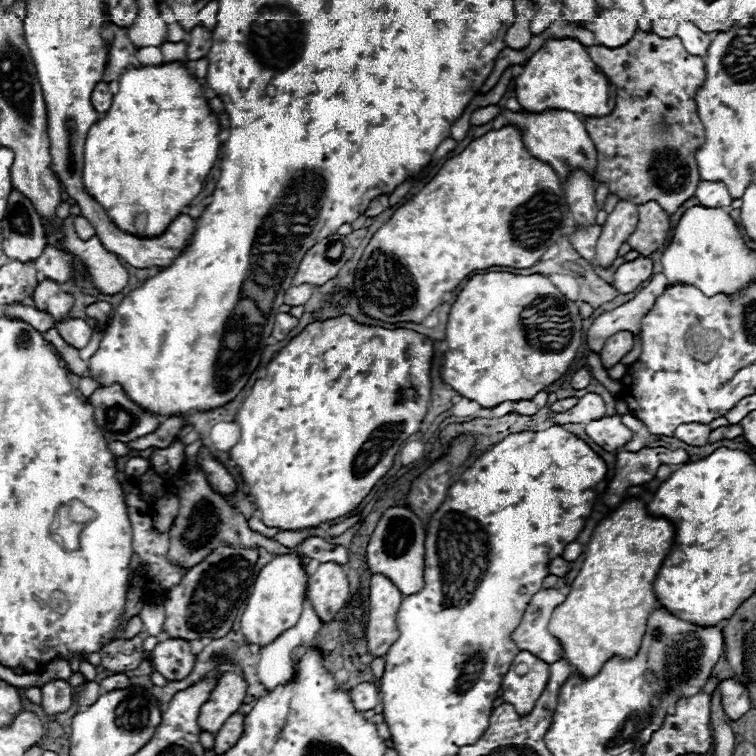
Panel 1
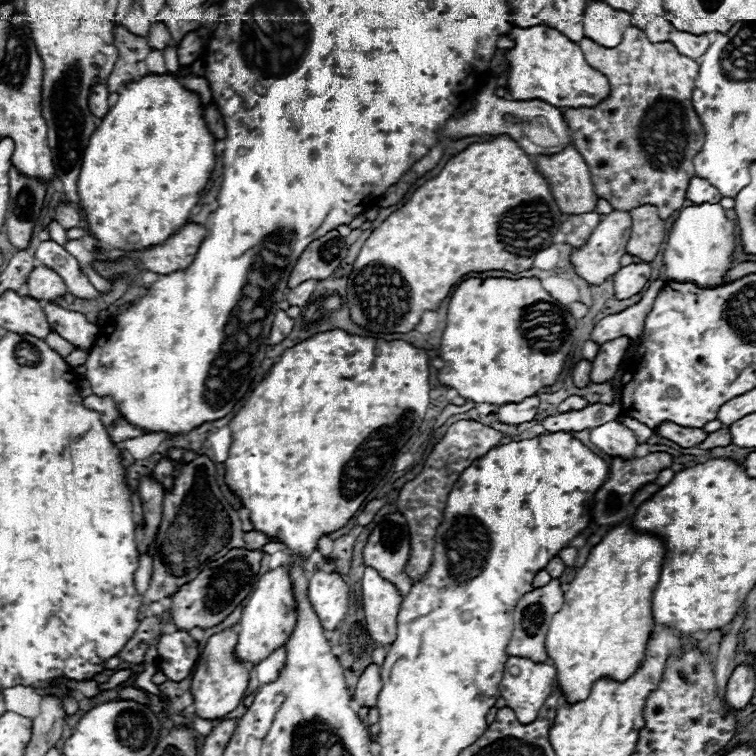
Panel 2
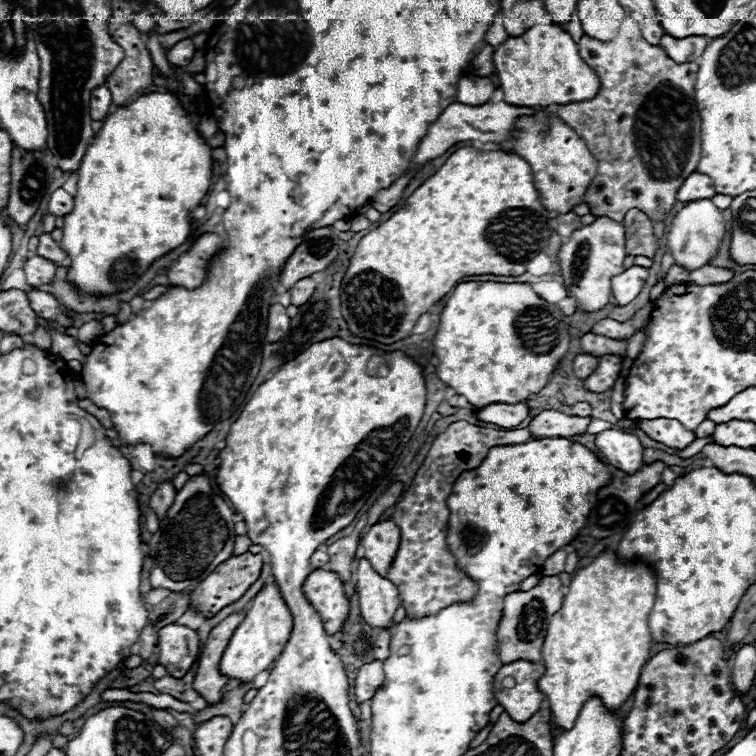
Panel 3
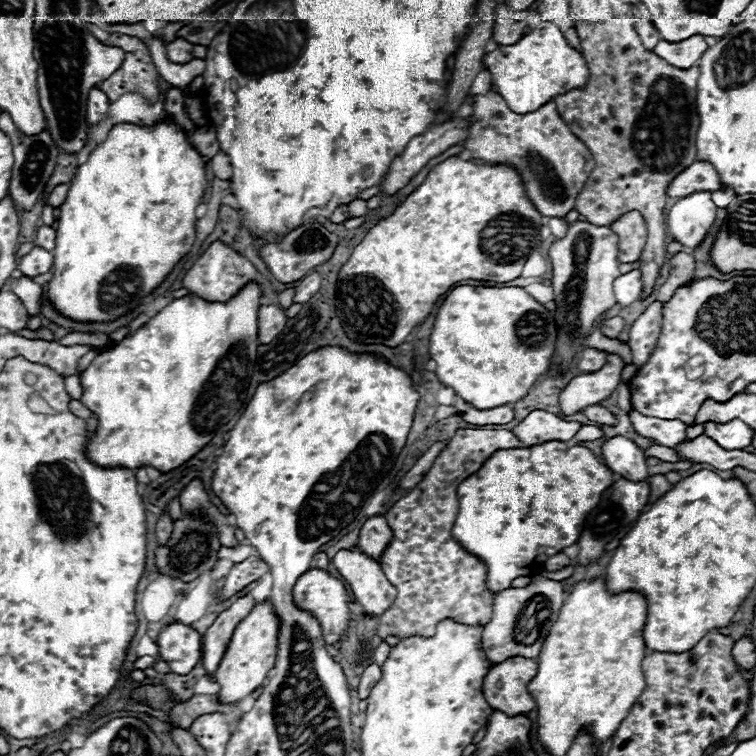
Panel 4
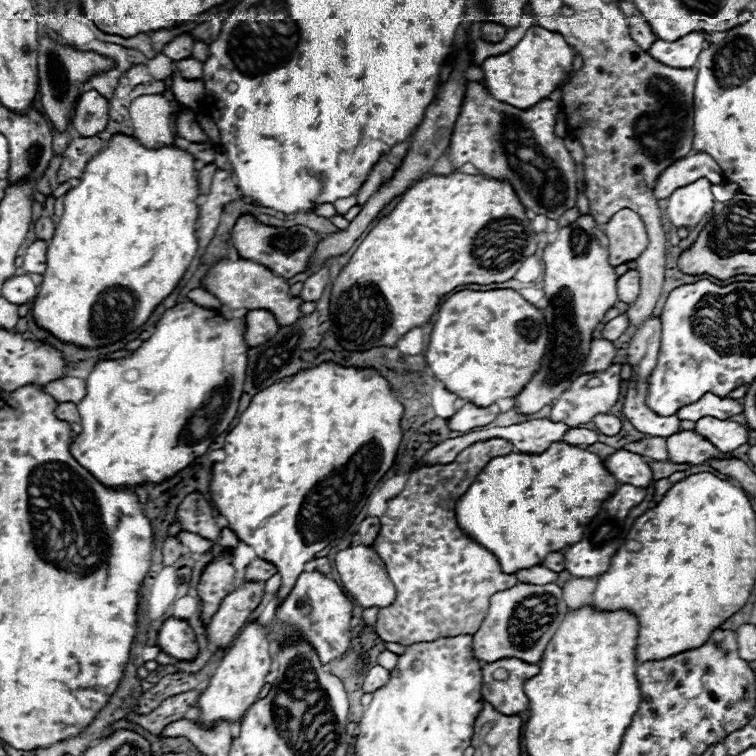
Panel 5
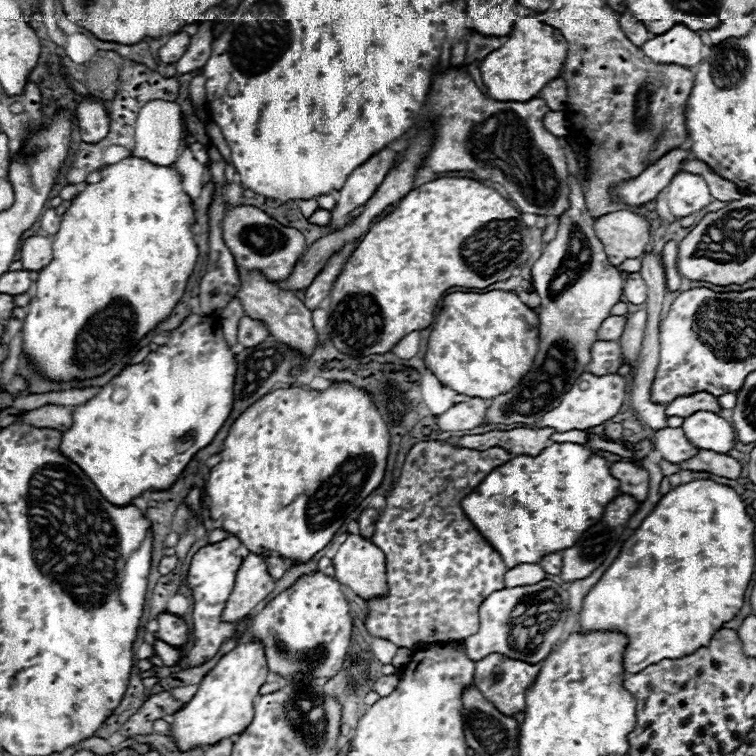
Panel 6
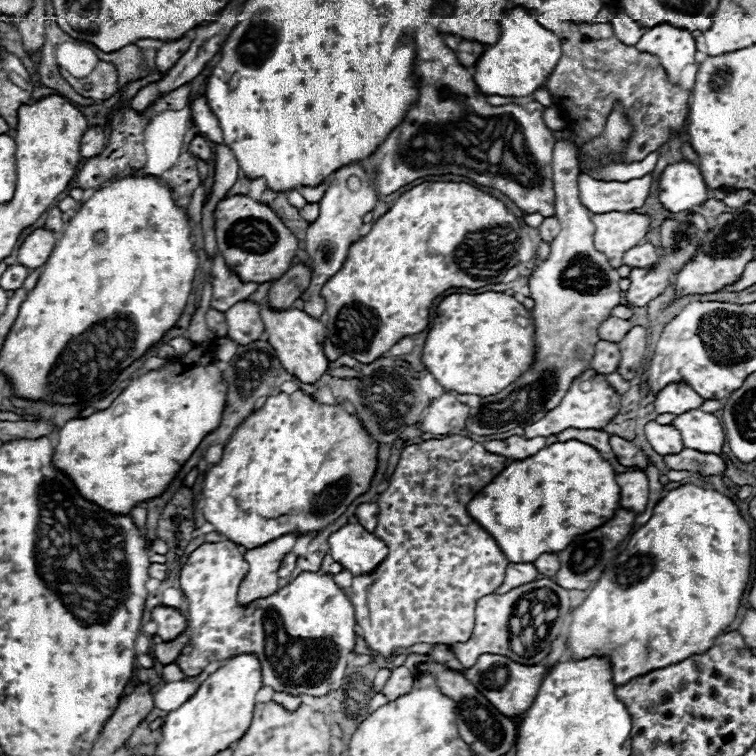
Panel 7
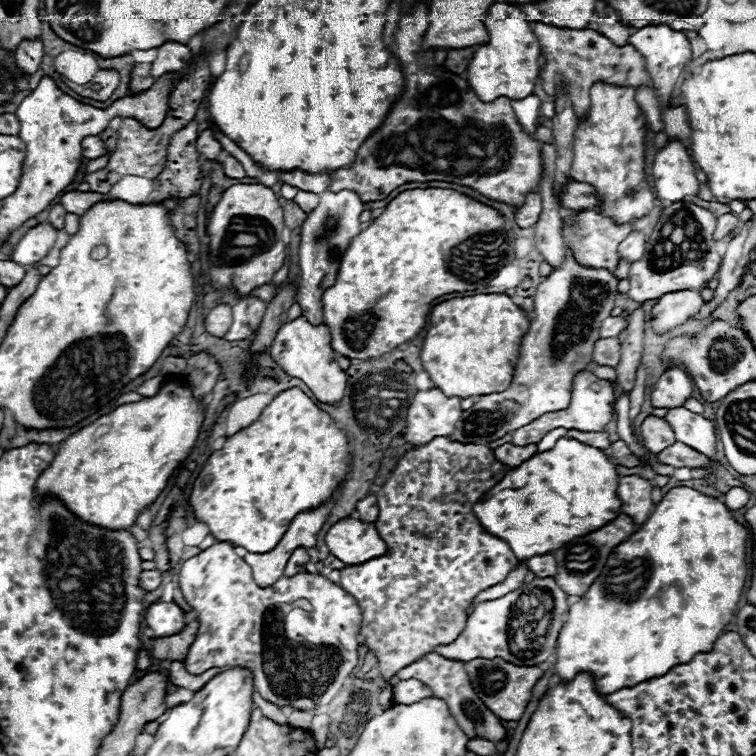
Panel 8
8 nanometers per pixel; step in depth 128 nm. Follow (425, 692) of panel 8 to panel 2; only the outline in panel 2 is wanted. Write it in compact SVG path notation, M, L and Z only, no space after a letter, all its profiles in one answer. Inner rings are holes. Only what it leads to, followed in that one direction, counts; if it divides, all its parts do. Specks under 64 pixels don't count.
M370 664L362 672L362 676L358 678L358 684L356 684L356 690L354 690L354 700L356 700L358 706L366 706L366 708L376 706L380 690L382 690L380 666L378 664Z

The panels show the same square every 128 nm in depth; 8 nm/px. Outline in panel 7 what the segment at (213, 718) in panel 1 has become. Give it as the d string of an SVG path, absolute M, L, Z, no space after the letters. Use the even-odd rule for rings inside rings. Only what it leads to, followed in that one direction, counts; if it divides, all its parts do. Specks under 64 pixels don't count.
M298 532L286 534L274 542L252 548L244 554L244 560L248 562L250 568L248 568L248 576L242 580L238 588L238 600L242 604L248 604L258 598L266 598L278 590L280 562L294 548L298 538L300 538Z

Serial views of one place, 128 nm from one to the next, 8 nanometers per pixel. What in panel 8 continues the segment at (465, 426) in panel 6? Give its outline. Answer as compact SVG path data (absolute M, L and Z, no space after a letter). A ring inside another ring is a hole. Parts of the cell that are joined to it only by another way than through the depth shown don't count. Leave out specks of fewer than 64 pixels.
M418 390L406 414L404 440L414 448L430 442L436 436L450 436L454 422L460 418L460 398L448 398L442 390Z

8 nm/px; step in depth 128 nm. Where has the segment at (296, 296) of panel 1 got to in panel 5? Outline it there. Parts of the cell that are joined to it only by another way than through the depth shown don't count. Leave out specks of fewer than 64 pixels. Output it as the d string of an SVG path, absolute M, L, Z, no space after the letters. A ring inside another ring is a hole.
M324 266L324 268L320 268L316 274L312 274L312 276L304 282L304 288L302 288L302 292L300 292L300 298L306 300L306 302L316 302L318 298L322 298L328 280L330 280L330 270Z

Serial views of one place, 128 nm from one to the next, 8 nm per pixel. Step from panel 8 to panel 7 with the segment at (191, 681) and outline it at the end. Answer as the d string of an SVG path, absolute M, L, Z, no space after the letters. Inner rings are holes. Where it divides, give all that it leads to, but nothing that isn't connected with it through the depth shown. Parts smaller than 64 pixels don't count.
M166 664L166 666L162 668L162 678L164 678L166 682L174 682L174 680L184 680L186 676L182 674L182 670L180 670L176 664Z

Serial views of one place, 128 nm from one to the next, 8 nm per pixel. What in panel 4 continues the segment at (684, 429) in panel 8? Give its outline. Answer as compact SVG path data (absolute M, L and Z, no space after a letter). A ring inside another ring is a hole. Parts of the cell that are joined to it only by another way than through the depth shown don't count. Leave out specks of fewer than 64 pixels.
M730 420L726 424L716 424L716 422L706 422L704 424L704 434L714 438L724 450L742 450L752 444L754 430L746 426L742 420Z

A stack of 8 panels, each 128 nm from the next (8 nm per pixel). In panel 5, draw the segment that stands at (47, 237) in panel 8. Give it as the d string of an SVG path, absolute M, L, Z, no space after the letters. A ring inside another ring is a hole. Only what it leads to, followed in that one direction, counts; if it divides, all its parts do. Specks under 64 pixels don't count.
M34 240L24 254L24 264L22 270L26 274L44 274L46 270L46 250L48 250L48 242L46 240Z

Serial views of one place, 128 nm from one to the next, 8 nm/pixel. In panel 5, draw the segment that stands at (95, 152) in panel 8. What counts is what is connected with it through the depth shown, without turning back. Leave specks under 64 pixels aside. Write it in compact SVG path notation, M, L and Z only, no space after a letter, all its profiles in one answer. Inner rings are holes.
M90 90L80 96L78 106L74 108L72 126L82 138L100 134L108 126L108 100L102 98L96 90Z

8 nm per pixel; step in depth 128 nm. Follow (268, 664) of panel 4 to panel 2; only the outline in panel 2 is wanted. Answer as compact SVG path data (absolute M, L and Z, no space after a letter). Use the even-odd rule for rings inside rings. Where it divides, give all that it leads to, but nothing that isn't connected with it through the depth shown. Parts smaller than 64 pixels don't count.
M280 566L272 572L266 572L262 578L259 578L244 610L242 610L238 646L234 648L238 662L256 666L258 662L262 662L262 658L266 658L266 654L270 654L270 650L284 646L296 626L294 610L296 610L296 600L292 594L288 570L284 566Z

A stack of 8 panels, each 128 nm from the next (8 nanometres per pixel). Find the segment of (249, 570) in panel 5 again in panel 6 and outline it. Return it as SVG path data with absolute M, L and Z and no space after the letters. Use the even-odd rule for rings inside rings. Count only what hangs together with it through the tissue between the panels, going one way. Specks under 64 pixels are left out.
M270 556L268 560L266 560L266 564L268 564L268 572L270 572L270 576L272 578L282 578L284 576L284 572L288 570L288 566L286 566L286 560L284 558L280 558L280 556Z

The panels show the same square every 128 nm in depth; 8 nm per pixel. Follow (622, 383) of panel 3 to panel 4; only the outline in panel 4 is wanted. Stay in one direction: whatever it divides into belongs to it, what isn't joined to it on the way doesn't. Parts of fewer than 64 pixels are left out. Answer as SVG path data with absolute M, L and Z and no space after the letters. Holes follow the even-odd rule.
M620 384L616 392L618 392L618 404L620 404L620 408L622 408L624 412L630 412L630 408L632 408L632 402L630 402L630 388L628 388L626 384Z

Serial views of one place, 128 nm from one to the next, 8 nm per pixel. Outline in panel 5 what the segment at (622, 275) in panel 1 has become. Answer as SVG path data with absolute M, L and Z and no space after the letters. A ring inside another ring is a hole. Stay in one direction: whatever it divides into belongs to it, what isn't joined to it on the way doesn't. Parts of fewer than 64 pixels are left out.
M628 270L618 278L618 300L632 304L640 294L640 274L636 270Z

